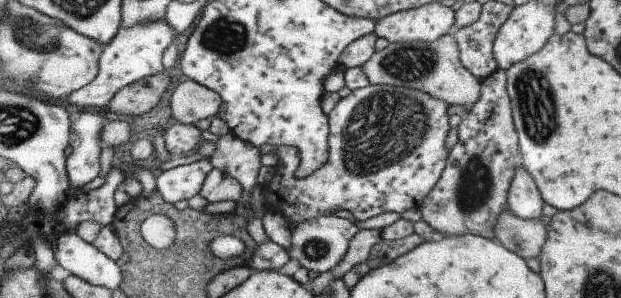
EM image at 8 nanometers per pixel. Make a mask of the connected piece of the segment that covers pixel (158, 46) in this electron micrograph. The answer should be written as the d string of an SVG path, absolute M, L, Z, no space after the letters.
M166 18L155 20L155 22L145 20L143 24L137 24L133 28L122 26L116 37L104 46L104 53L100 58L100 73L97 78L81 90L70 94L67 99L68 103L83 108L83 111L95 108L104 109L117 96L119 90L143 78L163 74L166 70L163 66L163 52L169 45L176 44L177 35L179 34L175 32L175 28Z

